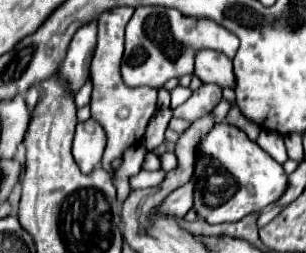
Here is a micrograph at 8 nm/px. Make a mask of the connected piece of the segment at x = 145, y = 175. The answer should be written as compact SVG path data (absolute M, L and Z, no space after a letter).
M142 170L139 175L135 175L135 177L129 179L129 187L133 191L133 189L143 189L160 185L165 177L165 173L163 170L153 172Z

